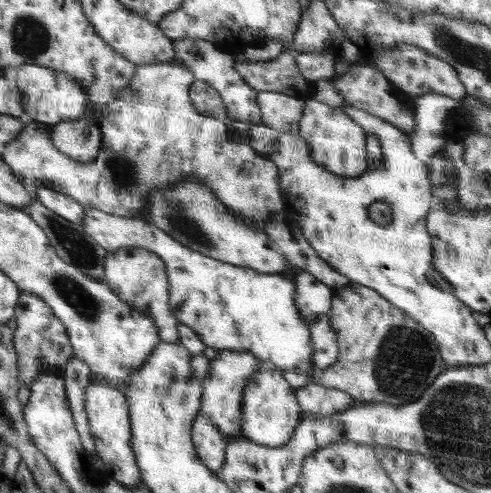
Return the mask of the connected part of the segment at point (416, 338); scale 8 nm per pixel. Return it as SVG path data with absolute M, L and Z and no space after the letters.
M350 281L343 289L334 289L327 315L338 339L337 362L310 376L283 369L283 377L293 389L316 383L344 391L361 404L404 406L420 399L444 370L433 334L368 286Z

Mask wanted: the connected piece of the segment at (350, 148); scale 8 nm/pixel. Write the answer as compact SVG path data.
M307 99L299 122L299 135L308 143L310 156L324 170L341 177L358 177L367 171L367 133L344 111Z

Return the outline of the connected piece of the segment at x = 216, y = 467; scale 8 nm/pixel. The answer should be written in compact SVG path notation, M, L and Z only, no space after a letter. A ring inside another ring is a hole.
M202 410L198 412L198 416L192 424L192 443L194 449L196 449L198 459L210 471L218 474L225 462L225 449L228 440L202 414Z

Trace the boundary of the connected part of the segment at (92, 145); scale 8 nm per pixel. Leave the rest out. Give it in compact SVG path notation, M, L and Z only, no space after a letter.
M75 119L53 125L54 145L75 160L92 163L103 146L103 134L90 120Z

